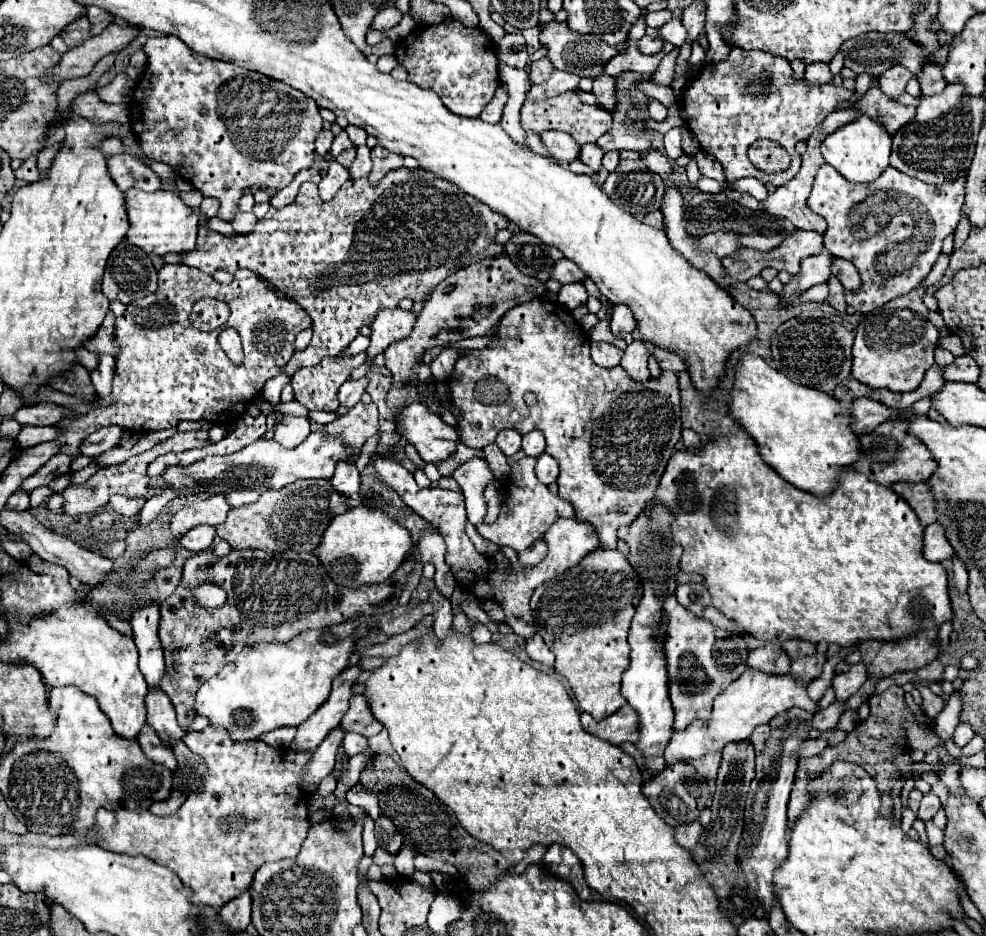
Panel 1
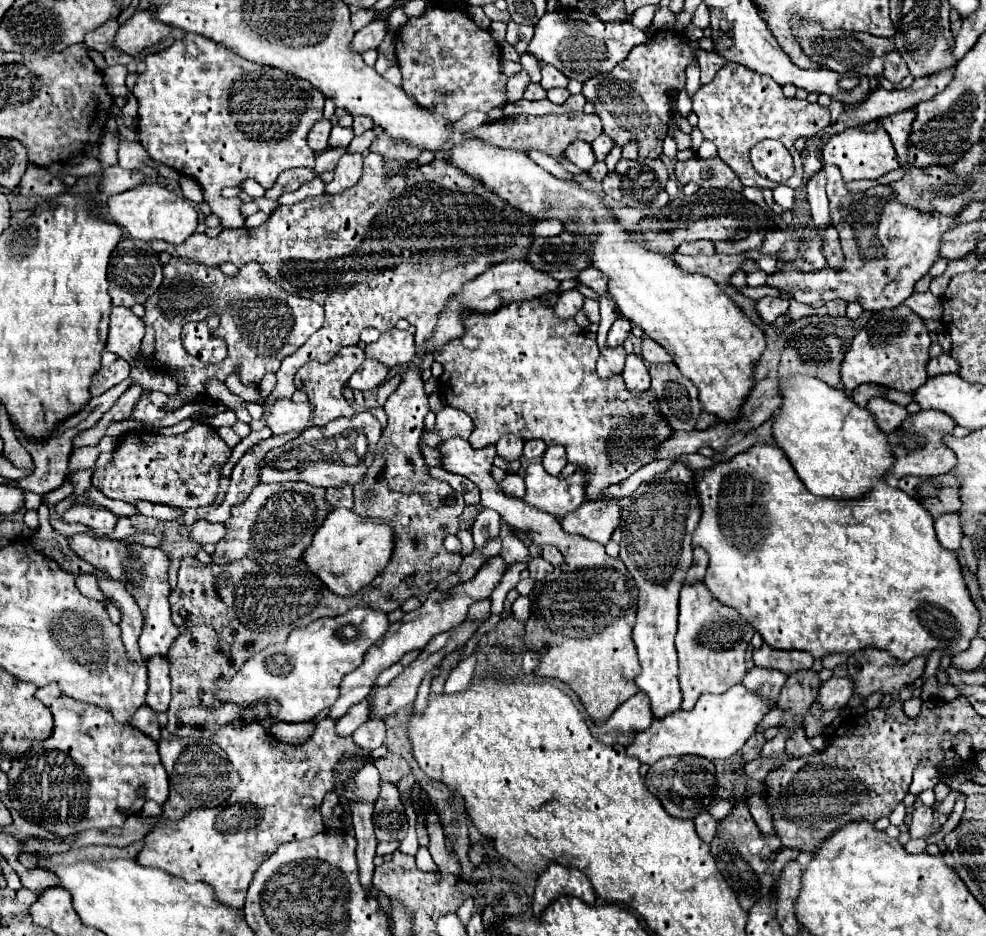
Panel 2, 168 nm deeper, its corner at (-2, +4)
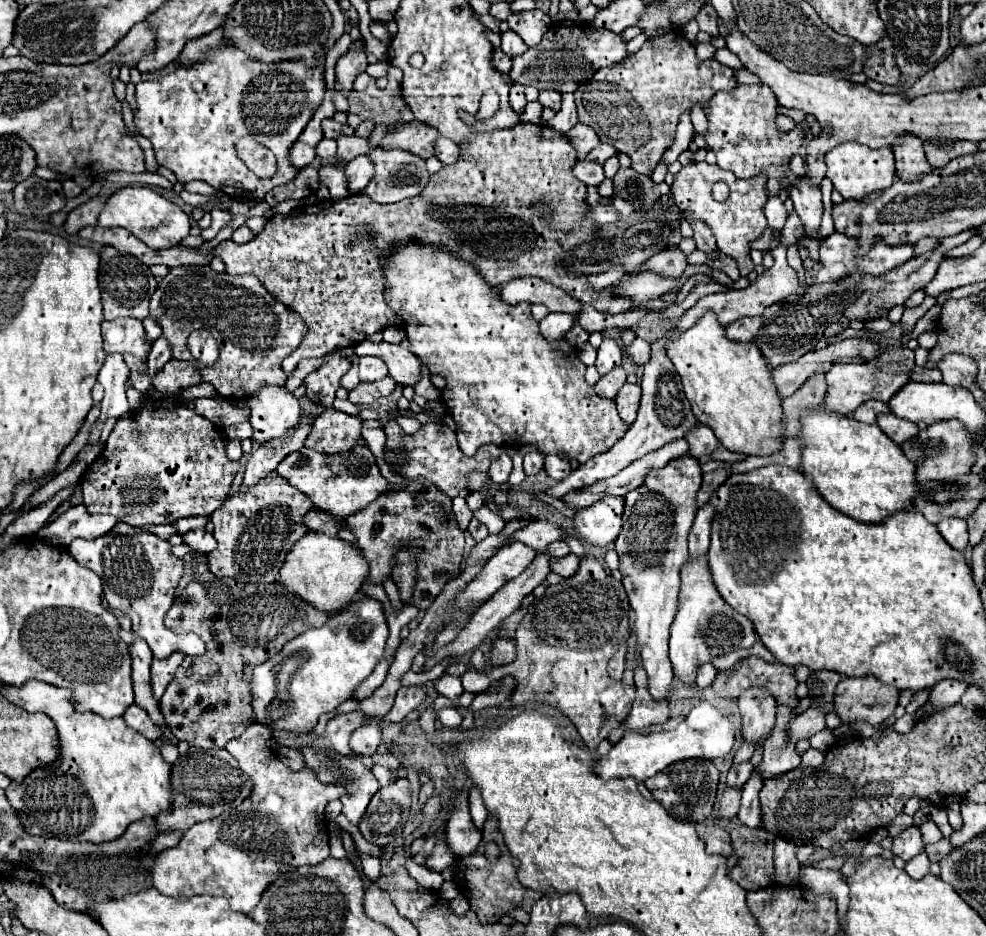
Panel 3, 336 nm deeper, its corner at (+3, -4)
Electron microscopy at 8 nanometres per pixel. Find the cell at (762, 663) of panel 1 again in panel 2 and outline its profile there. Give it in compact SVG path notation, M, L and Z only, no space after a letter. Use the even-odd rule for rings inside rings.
M751 668L743 678L743 686L759 692L761 696L771 696L777 702L779 690L785 684L787 676L775 668Z

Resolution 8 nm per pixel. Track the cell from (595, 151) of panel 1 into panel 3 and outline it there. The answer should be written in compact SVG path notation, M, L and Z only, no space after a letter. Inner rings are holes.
M598 144L598 146L586 156L586 160L604 164L604 162L606 162L610 156L614 156L614 154L618 154L618 150L616 150L612 144Z

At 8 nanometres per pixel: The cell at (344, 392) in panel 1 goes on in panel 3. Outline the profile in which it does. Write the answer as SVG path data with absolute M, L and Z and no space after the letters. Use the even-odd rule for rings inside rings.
M378 356L360 358L360 380L362 382L382 380L386 374L388 374L388 368L382 358L378 358Z

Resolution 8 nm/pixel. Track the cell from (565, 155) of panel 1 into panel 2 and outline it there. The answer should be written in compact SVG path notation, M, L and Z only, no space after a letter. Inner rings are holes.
M575 140L573 144L569 144L565 150L565 156L581 170L589 170L595 164L595 156L593 156L591 146L587 142L581 142L581 140Z

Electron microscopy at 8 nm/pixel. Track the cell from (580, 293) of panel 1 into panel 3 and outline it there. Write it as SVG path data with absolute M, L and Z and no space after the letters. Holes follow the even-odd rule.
M548 314L544 320L540 320L540 334L546 340L562 340L566 332L572 328L574 318L566 314Z

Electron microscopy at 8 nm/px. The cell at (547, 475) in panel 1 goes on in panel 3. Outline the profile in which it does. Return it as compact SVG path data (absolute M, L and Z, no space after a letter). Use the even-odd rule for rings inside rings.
M556 454L546 456L544 470L546 470L546 472L548 472L548 476L550 476L550 478L554 478L554 480L564 480L564 478L572 472L570 462L568 462L568 460L564 460L564 458L558 458Z

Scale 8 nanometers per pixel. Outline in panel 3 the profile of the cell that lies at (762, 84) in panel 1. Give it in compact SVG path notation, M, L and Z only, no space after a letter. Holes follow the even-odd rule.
M740 84L734 92L718 92L714 100L710 100L710 108L706 110L708 116L708 134L706 142L708 148L716 154L718 166L722 170L734 172L738 178L748 180L756 174L768 176L768 194L780 194L780 186L788 184L788 162L790 156L796 154L804 142L804 132L794 128L788 134L778 134L776 130L776 96L766 86L744 86Z

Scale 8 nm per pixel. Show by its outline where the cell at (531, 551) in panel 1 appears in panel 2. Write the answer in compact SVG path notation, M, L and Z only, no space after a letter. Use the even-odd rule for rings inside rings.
M543 546L541 556L543 556L547 562L551 562L553 566L559 566L559 564L563 562L563 556L561 556L561 552L559 552L555 546Z

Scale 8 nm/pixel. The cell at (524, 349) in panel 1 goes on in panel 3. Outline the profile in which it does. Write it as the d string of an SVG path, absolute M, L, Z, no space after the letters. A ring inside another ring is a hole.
M406 242L402 246L396 246L390 256L386 260L382 260L382 272L386 276L386 288L384 288L384 298L388 302L388 306L392 308L392 312L396 316L400 316L402 320L402 328L410 340L410 352L414 352L416 356L420 356L420 360L428 366L430 374L438 374L446 380L446 390L442 392L442 400L446 404L446 410L448 414L458 422L458 444L460 444L460 450L466 454L466 456L474 456L476 450L482 446L482 444L498 444L506 450L512 450L512 448L522 448L522 446L538 446L544 454L552 454L552 452L558 452L558 450L564 450L570 458L576 458L576 460L590 460L594 458L596 454L602 454L602 452L608 452L610 446L614 446L622 434L626 434L628 430L628 424L622 424L622 418L618 416L618 410L616 410L616 402L614 400L602 400L600 396L596 396L596 392L586 384L584 380L584 372L586 372L586 366L580 362L576 350L566 342L566 340L556 340L556 342L546 342L538 330L538 322L532 318L530 314L530 304L516 304L516 306L510 306L506 304L498 290L488 286L488 282L480 276L478 268L466 260L458 260L456 256L452 256L452 252L444 246L434 246L434 244L422 244L422 242Z

